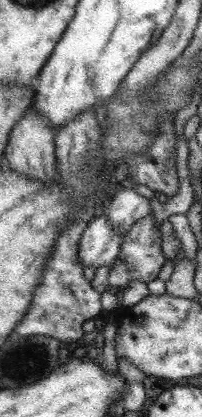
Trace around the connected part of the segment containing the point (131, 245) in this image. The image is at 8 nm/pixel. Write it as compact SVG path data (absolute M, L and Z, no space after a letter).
M152 212L138 219L122 236L117 259L126 263L128 275L134 281L146 284L156 279L165 261L160 250L159 229Z

